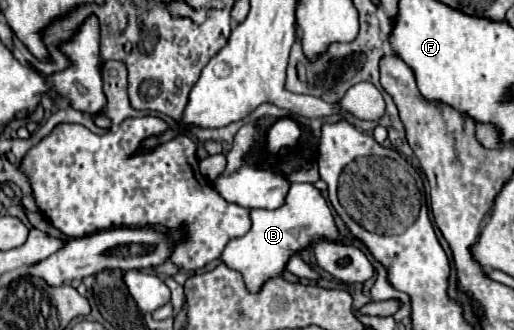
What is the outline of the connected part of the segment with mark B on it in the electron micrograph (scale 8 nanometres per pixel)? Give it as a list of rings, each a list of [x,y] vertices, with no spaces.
[[[292,184],[286,204],[278,210],[252,210],[252,228],[240,236],[230,240],[228,248],[222,252],[222,260],[228,268],[238,270],[244,276],[248,290],[260,290],[260,286],[274,276],[280,276],[290,254],[300,252],[318,238],[338,240],[342,242],[340,232],[334,226],[332,212],[314,184]]]

